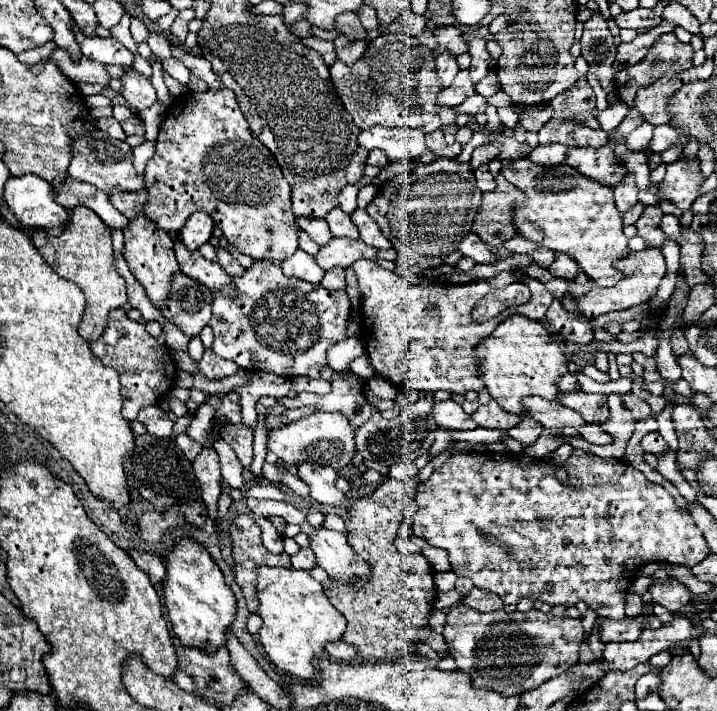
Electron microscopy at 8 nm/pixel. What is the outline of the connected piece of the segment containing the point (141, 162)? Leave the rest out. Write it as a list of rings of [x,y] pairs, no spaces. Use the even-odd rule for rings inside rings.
[[[146,141],[138,147],[132,149],[132,159],[134,159],[134,167],[146,167],[146,161],[154,155],[154,143]]]

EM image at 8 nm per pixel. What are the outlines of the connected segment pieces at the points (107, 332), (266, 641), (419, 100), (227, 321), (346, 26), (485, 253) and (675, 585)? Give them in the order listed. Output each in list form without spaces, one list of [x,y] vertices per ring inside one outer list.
[[[124,309],[110,311],[108,325],[96,341],[90,343],[90,349],[100,361],[108,367],[114,367],[120,373],[122,385],[122,417],[132,421],[138,417],[138,411],[148,405],[158,405],[176,383],[176,365],[166,345],[160,345],[152,335],[146,333],[142,323],[130,321]]]
[[[258,567],[256,593],[258,609],[262,617],[262,627],[258,631],[260,643],[272,663],[282,671],[312,681],[314,663],[324,655],[326,641],[342,639],[346,631],[346,619],[342,613],[328,601],[322,585],[308,575],[304,569],[284,569],[284,567]]]
[[[382,33],[374,41],[368,41],[366,53],[352,67],[336,59],[328,69],[332,85],[358,129],[384,125],[432,133],[442,127],[436,113],[436,97],[442,89],[434,71],[434,57],[416,39],[406,39],[404,33]]]
[[[256,261],[250,269],[246,269],[246,273],[242,277],[232,277],[234,281],[234,287],[238,289],[238,297],[222,297],[222,293],[212,293],[212,319],[210,319],[210,327],[214,331],[214,343],[212,343],[212,349],[218,357],[222,359],[230,359],[234,363],[238,363],[242,369],[248,369],[248,371],[270,371],[270,373],[276,373],[276,375],[282,375],[282,377],[300,377],[300,375],[306,375],[306,377],[312,377],[312,379],[320,379],[320,371],[328,365],[326,361],[326,351],[338,343],[340,339],[346,339],[346,321],[350,317],[350,311],[352,311],[352,305],[350,305],[350,299],[346,295],[346,291],[330,291],[330,289],[324,289],[320,283],[314,285],[314,283],[308,283],[308,281],[302,281],[302,279],[296,279],[296,277],[286,277],[280,269],[280,265],[272,263],[272,261]]]
[[[340,13],[336,17],[336,23],[334,23],[336,31],[340,31],[342,35],[346,35],[348,39],[366,39],[366,29],[362,27],[360,19],[356,13]]]
[[[468,233],[468,235],[462,239],[458,251],[460,251],[462,255],[474,259],[476,263],[494,263],[494,261],[496,261],[496,257],[494,257],[494,255],[490,253],[490,249],[480,241],[480,237],[478,237],[476,233]]]
[[[672,579],[668,583],[654,581],[648,587],[648,591],[650,591],[654,603],[660,603],[672,613],[678,613],[682,607],[690,604],[692,599],[689,589],[686,589],[678,579]]]

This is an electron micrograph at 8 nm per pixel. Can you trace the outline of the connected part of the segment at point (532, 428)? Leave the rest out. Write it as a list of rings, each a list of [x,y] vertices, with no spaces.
[[[524,417],[524,421],[520,425],[508,429],[508,435],[512,439],[520,441],[524,447],[528,447],[528,445],[532,445],[540,437],[542,431],[544,431],[544,427],[538,421],[534,421],[532,417]]]

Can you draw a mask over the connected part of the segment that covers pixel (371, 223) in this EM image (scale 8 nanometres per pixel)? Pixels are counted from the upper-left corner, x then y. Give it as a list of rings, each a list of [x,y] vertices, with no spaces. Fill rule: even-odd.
[[[356,209],[352,213],[352,223],[358,227],[360,231],[360,239],[376,249],[390,249],[390,241],[382,235],[380,227],[376,225],[376,221],[364,211],[364,209]]]

